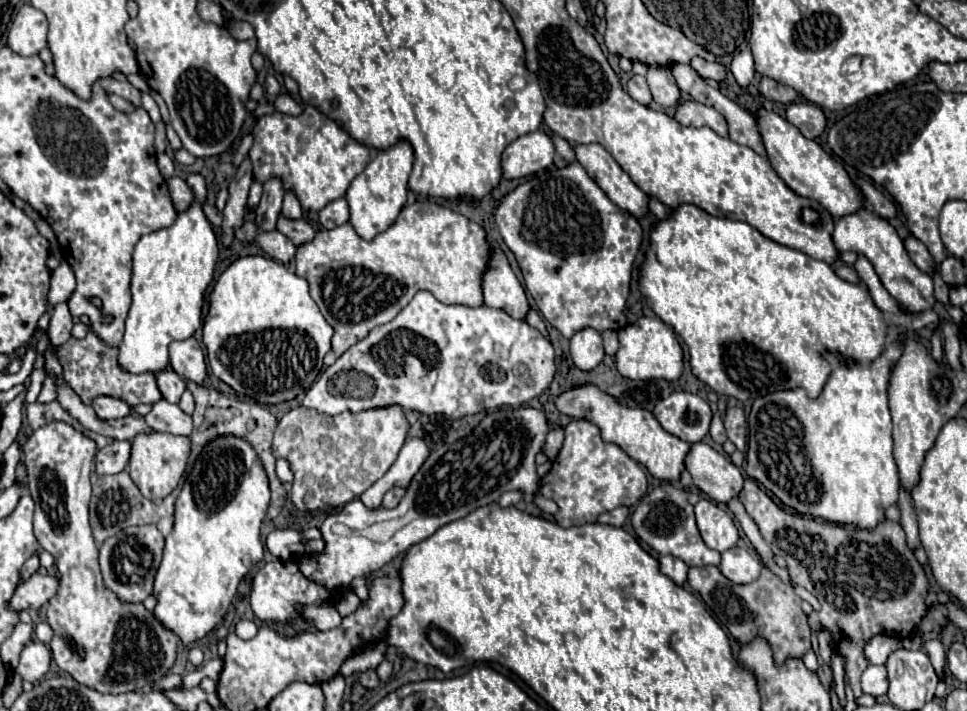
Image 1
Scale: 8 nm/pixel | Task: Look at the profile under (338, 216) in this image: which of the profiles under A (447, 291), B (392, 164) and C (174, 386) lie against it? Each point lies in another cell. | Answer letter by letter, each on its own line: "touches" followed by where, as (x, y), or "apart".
A: touches (333, 227)
B: touches (348, 208)
C: apart

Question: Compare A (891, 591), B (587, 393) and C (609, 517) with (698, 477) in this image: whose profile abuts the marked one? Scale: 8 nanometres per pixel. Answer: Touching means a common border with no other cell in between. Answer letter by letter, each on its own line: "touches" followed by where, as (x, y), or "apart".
A: touches (741, 487)
B: touches (685, 456)
C: apart

